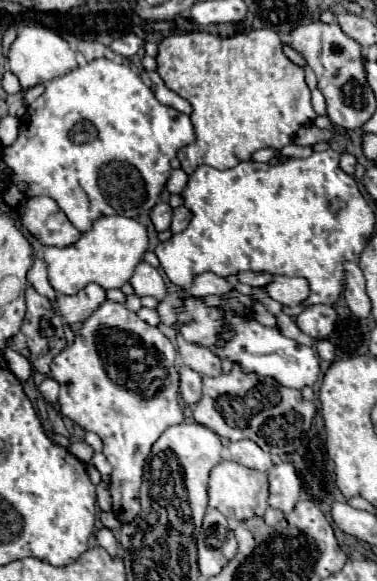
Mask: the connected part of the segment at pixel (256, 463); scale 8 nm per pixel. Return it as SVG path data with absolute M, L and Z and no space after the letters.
M239 440L239 442L231 442L229 444L229 454L231 460L237 464L243 464L247 468L259 470L259 472L267 472L273 462L271 456L267 452L263 452L255 442L251 440Z

